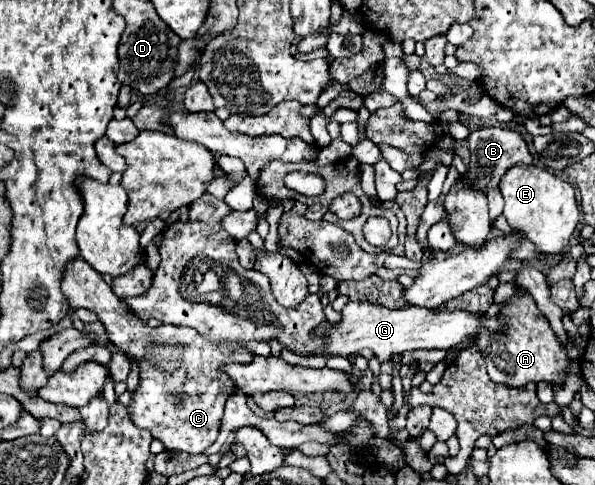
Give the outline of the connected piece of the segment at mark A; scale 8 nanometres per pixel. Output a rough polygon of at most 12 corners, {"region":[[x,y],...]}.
{"region":[[499,284],[503,334],[475,342],[493,382],[563,386],[569,358],[531,294]]}

